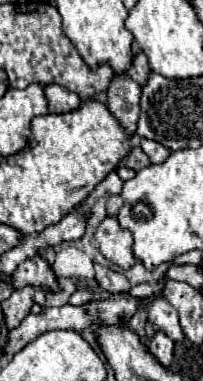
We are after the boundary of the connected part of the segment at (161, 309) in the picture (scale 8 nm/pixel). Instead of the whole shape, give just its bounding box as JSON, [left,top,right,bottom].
[148,298,184,340]

